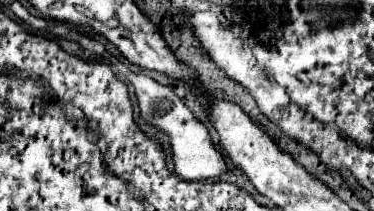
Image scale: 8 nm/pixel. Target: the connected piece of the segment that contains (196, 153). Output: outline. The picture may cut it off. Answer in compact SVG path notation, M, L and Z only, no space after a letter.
M111 57L111 61L113 61L115 73L123 81L129 81L133 85L137 101L139 101L139 115L141 115L141 119L145 119L149 125L153 125L157 131L163 131L169 137L175 173L181 179L185 179L185 181L203 181L203 179L219 177L225 171L223 157L215 149L215 145L211 143L207 127L199 119L193 117L193 113L185 107L185 103L167 85L161 85L161 83L157 83L155 79L151 79L147 75L137 75L137 73L129 71L127 67L123 67L113 57Z

